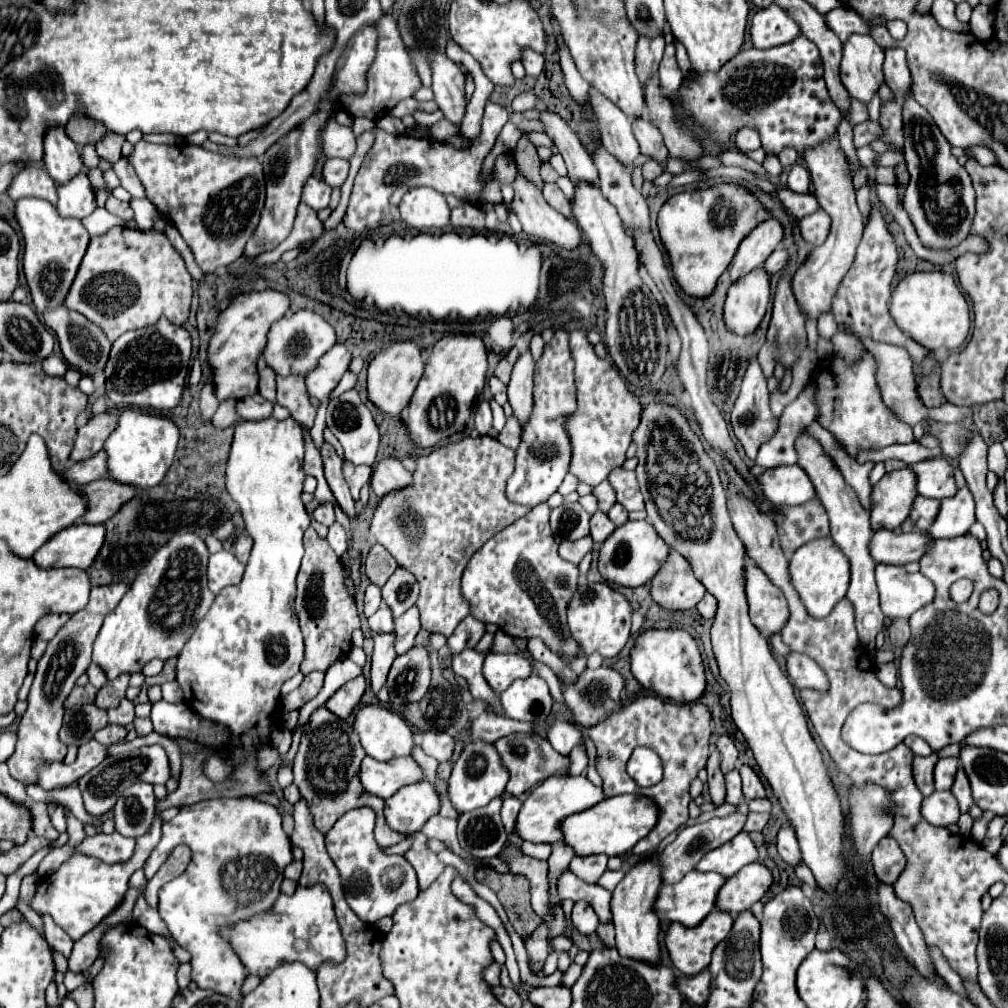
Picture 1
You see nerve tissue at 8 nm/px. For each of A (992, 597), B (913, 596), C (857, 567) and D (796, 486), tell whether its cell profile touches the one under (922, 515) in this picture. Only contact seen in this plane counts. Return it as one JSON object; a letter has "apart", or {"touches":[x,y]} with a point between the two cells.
{"A":"apart","B":"apart","C":"apart","D":"apart"}

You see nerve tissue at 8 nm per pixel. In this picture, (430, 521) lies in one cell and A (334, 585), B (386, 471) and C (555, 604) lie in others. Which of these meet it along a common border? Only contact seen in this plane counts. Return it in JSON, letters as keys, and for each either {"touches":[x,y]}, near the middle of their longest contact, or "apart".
{"A":"apart","B":{"touches":[398,489]},"C":{"touches":[477,551]}}

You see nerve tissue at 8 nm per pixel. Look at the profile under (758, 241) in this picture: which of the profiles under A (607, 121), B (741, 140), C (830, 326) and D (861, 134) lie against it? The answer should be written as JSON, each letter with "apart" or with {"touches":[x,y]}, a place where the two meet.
{"A":"apart","B":"apart","C":"apart","D":"apart"}

